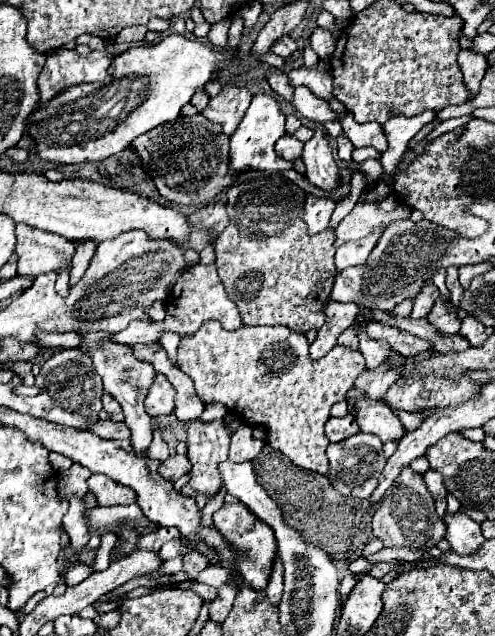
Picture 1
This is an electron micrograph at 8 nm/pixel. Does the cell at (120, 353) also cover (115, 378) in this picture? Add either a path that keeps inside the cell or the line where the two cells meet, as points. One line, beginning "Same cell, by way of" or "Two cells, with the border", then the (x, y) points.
Same cell, by way of (118, 366)

